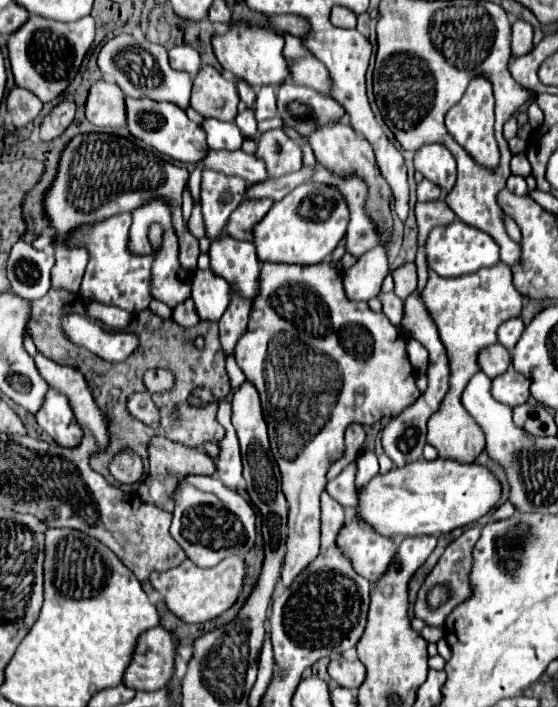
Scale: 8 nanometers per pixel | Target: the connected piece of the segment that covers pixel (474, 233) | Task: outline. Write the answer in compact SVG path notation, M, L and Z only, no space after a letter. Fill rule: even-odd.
M453 221L445 227L435 227L427 237L425 253L427 267L441 277L459 277L465 273L473 273L481 267L495 265L499 261L499 247L495 245L495 241L481 229L469 227L463 221Z

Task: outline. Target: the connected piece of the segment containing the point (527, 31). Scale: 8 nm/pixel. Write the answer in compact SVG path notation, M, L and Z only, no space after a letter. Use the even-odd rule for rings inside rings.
M521 19L513 23L513 33L511 33L511 57L523 57L533 49L533 27Z

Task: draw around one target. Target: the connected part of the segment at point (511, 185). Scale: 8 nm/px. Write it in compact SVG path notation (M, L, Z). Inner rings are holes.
M511 175L511 177L507 179L507 189L509 189L511 193L515 193L515 195L529 195L525 179L523 179L523 177L517 177L517 175Z

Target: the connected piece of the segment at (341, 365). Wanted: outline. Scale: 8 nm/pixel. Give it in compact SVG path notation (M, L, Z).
M321 261L317 265L311 267L287 267L285 263L263 263L261 269L261 293L259 297L253 301L251 307L251 319L249 319L249 327L247 327L247 335L243 335L243 339L239 341L239 347L235 347L235 361L241 367L241 371L245 373L247 381L255 385L255 389L259 391L261 403L263 403L263 415L269 427L269 441L271 441L271 451L275 455L275 461L279 463L281 475L283 475L283 493L287 497L289 503L289 537L287 537L287 555L283 561L283 585L291 585L291 581L295 579L295 575L299 575L299 571L303 571L303 567L307 567L307 563L311 563L311 559L315 559L315 555L319 553L319 495L325 489L325 473L329 471L329 467L339 461L345 453L345 429L349 423L359 423L363 427L371 427L373 423L381 421L383 417L395 417L399 415L399 411L403 411L405 407L409 407L419 395L421 391L415 385L415 373L413 367L407 359L405 353L405 333L391 325L389 319L383 313L373 313L367 303L359 301L347 301L345 293L343 293L343 283L341 283L341 273L335 271L335 265L329 261Z

